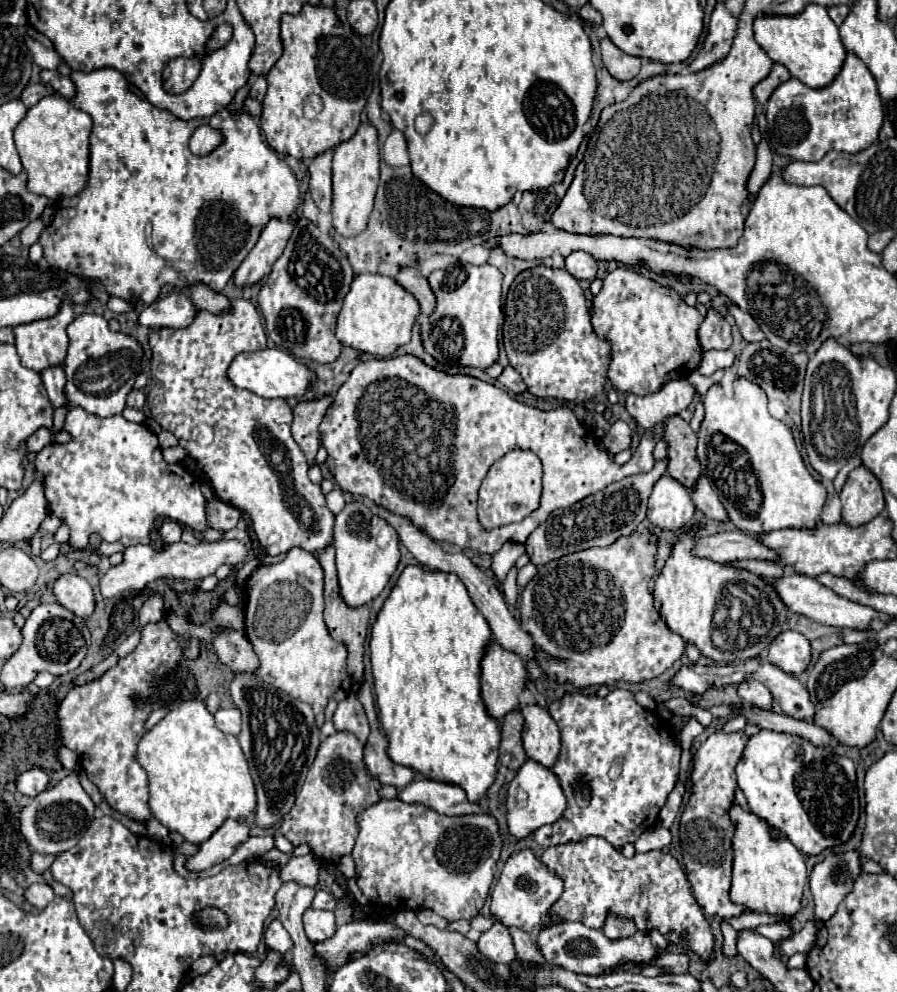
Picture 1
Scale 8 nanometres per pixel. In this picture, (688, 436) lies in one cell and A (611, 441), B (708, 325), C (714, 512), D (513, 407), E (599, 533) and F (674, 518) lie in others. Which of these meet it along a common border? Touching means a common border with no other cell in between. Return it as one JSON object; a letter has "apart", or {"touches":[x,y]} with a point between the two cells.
{"A":"apart","B":"apart","C":{"touches":[696,483]},"D":{"touches":[670,417]},"E":{"touches":[667,465]},"F":{"touches":[678,481]}}

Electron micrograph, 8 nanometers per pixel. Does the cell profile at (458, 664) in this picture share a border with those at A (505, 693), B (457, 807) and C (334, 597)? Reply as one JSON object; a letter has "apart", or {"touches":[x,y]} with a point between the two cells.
{"A":{"touches":[480,684]},"B":{"touches":[450,783]},"C":{"touches":[369,633]}}

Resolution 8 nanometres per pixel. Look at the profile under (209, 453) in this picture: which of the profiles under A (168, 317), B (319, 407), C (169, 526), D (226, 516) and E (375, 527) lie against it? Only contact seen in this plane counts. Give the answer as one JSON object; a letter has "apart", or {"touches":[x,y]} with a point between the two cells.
{"A":{"touches":[177,327]},"B":{"touches":[296,441]},"C":"apart","D":{"touches":[231,505]},"E":{"touches":[333,529]}}

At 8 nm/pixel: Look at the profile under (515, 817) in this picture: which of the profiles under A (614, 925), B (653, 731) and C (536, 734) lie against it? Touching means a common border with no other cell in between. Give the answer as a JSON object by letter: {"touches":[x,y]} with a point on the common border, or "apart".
{"A":"apart","B":{"touches":[565,807]},"C":{"touches":[540,763]}}

